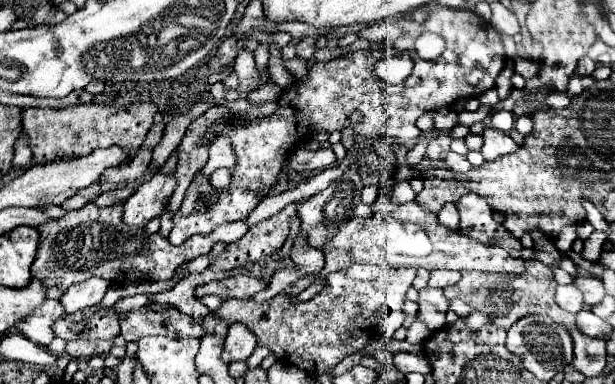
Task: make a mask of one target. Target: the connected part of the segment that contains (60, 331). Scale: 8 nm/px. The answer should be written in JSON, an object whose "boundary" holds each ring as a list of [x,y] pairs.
{"boundary":[[[65,316],[65,318],[61,318],[59,322],[55,322],[55,326],[53,326],[55,336],[59,336],[59,338],[63,338],[63,340],[71,340],[73,334],[71,334],[71,330],[69,330],[69,324],[71,324],[73,320],[75,320],[75,316]]]}

